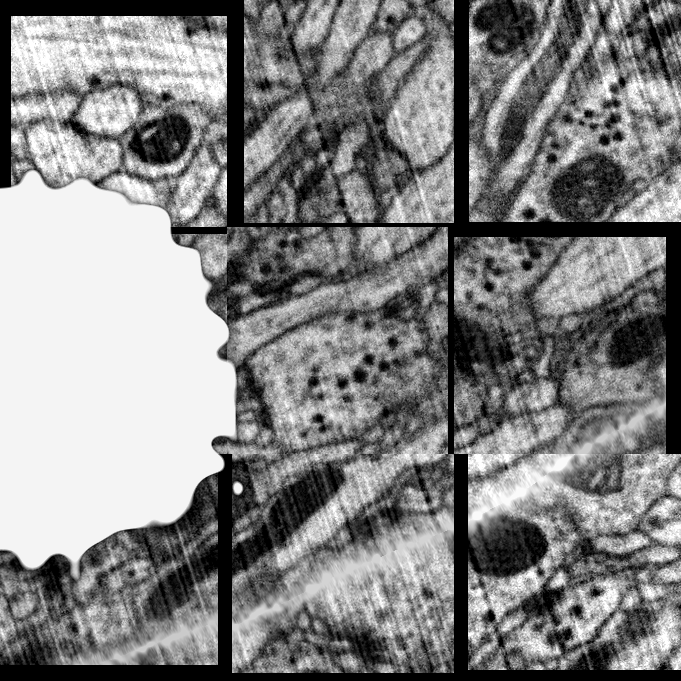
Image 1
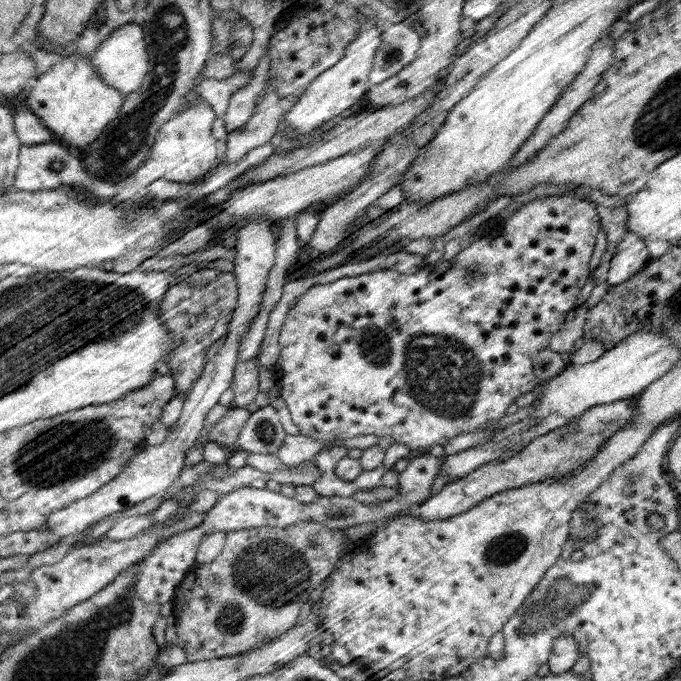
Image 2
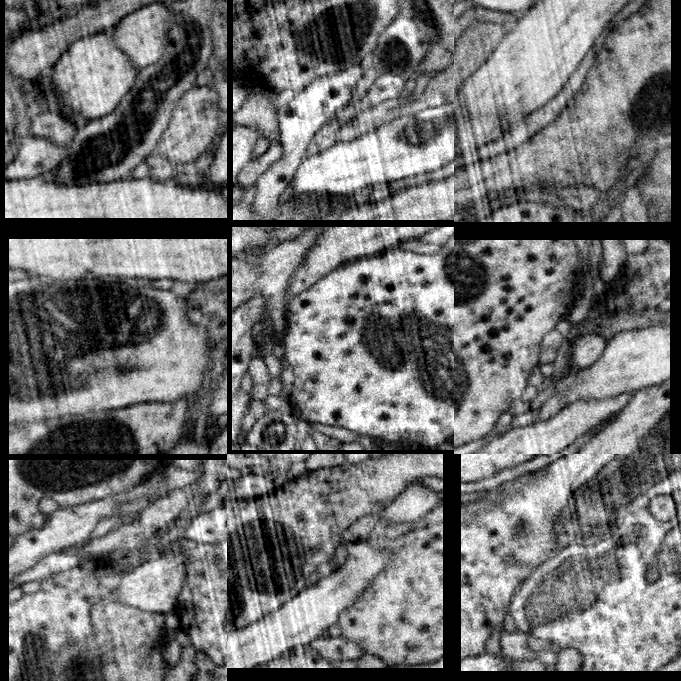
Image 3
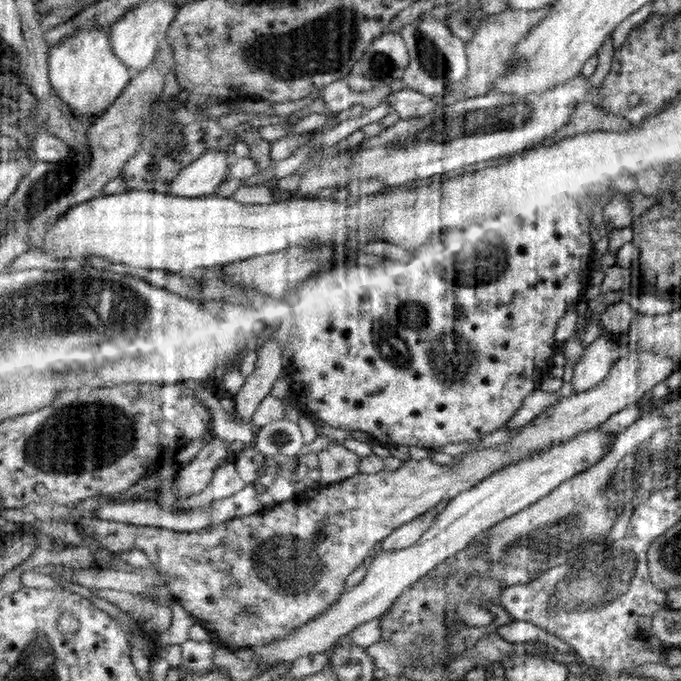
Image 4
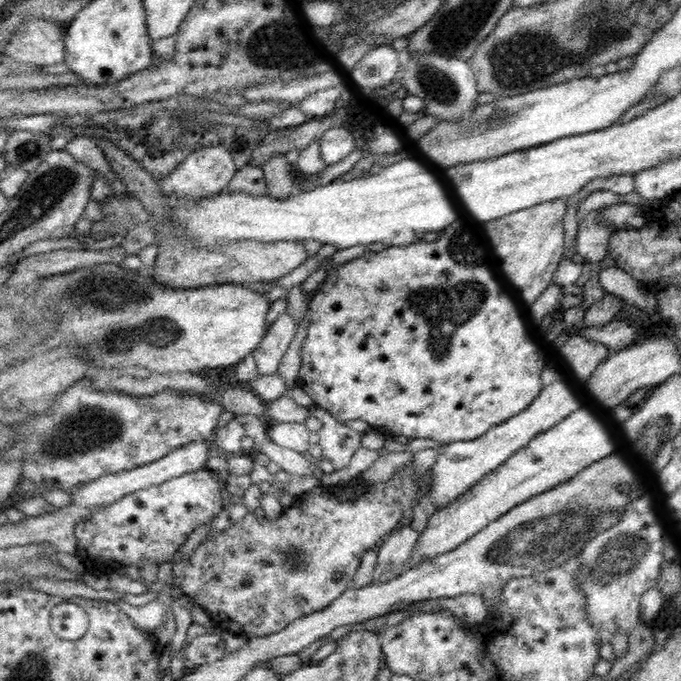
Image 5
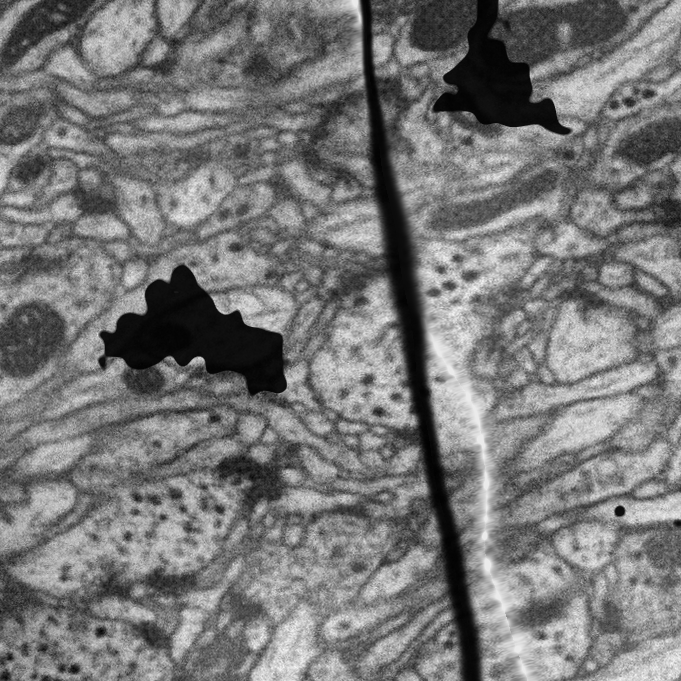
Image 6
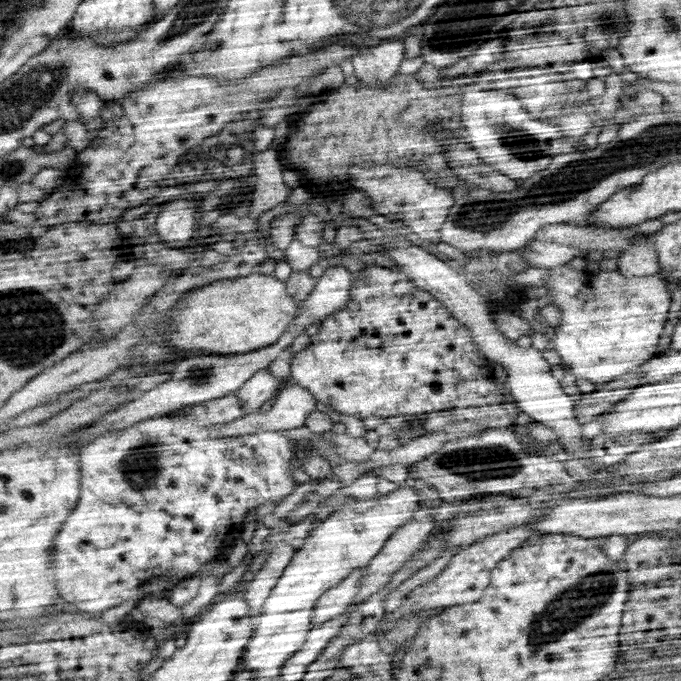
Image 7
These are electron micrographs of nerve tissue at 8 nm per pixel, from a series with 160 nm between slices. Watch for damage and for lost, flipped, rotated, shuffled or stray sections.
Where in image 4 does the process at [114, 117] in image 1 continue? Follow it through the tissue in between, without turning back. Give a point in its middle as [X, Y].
[136, 39]

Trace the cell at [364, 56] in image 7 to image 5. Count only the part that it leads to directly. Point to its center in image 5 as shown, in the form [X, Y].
[379, 69]

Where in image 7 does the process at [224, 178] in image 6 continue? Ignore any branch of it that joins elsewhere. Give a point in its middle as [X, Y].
[176, 223]

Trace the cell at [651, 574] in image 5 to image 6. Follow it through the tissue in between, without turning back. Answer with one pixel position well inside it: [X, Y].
[586, 546]

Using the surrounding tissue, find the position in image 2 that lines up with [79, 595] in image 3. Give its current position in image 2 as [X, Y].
[71, 590]

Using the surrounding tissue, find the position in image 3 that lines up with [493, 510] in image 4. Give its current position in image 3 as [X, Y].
[491, 503]

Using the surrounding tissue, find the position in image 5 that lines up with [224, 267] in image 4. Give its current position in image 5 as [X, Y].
[241, 258]

